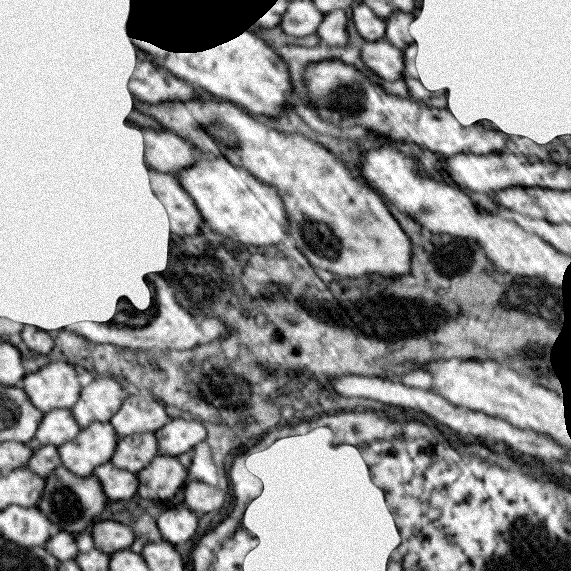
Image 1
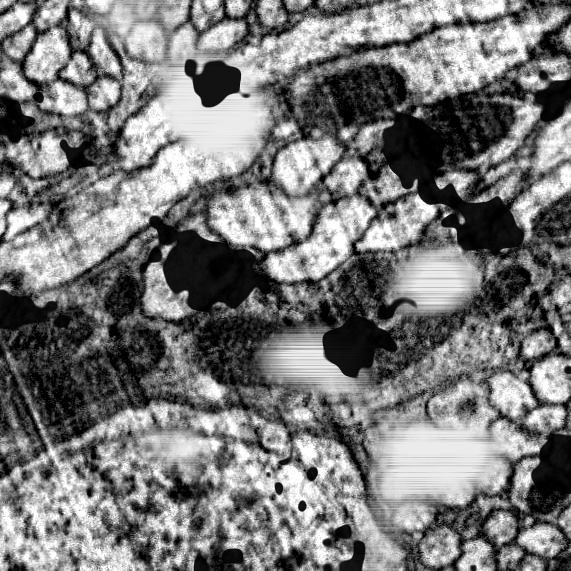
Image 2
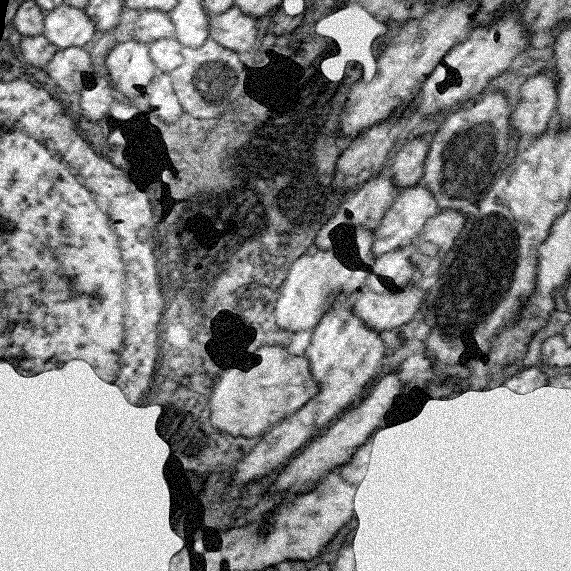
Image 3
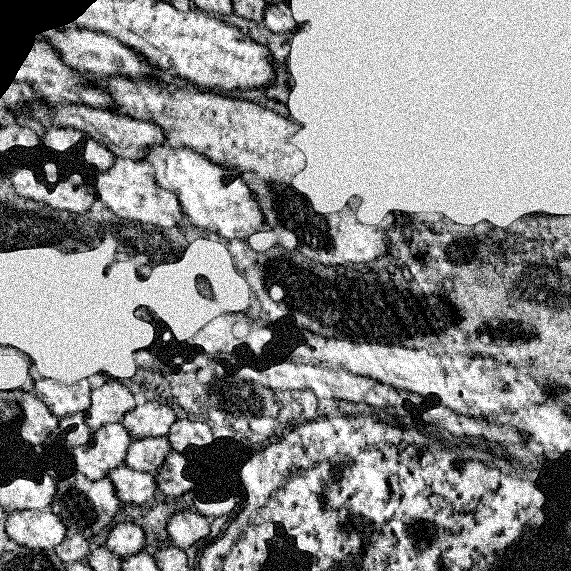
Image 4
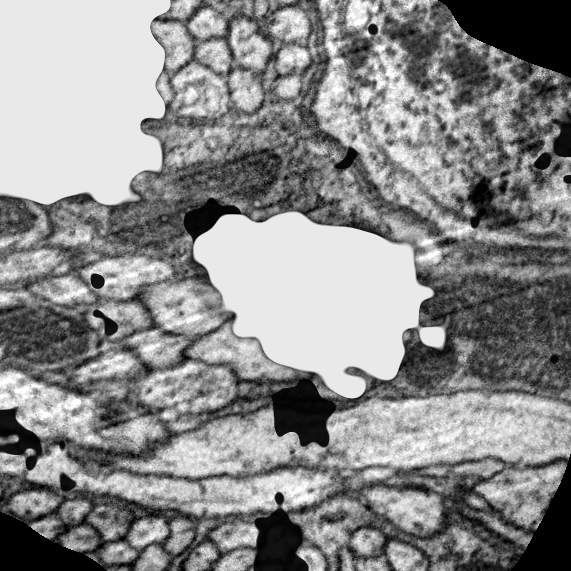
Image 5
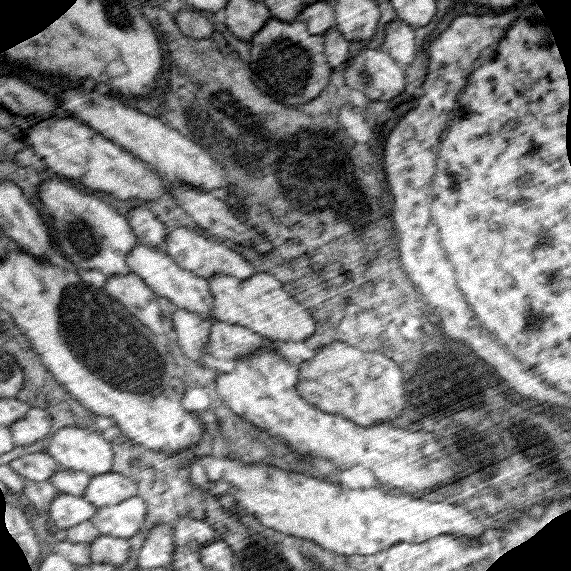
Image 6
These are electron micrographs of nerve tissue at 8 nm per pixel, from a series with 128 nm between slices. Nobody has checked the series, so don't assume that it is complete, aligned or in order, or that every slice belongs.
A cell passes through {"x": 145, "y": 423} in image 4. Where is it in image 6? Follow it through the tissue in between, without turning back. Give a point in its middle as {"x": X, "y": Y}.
{"x": 288, "y": 64}

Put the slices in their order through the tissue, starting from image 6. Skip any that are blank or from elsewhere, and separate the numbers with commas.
6, 3, 2, 5, 1, 4

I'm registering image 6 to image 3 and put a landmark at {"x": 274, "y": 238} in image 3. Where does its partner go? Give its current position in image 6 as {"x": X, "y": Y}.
{"x": 281, "y": 237}

